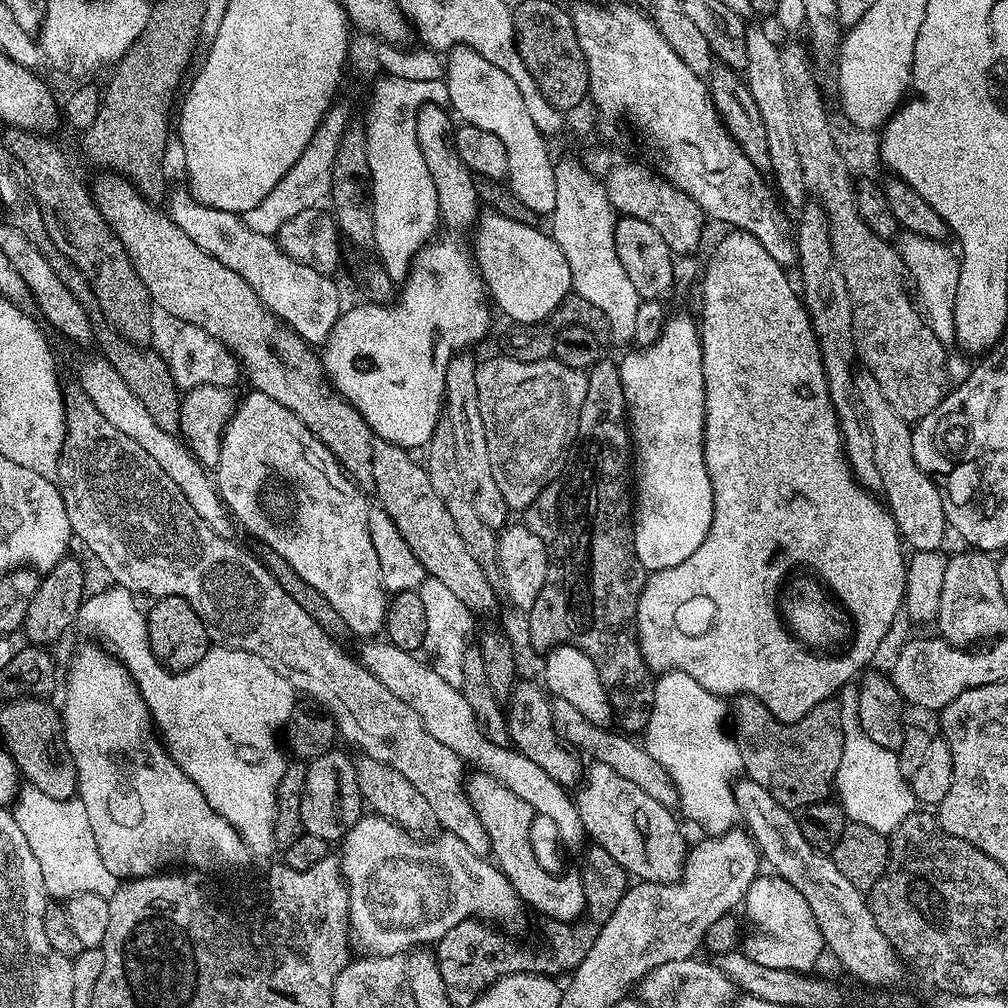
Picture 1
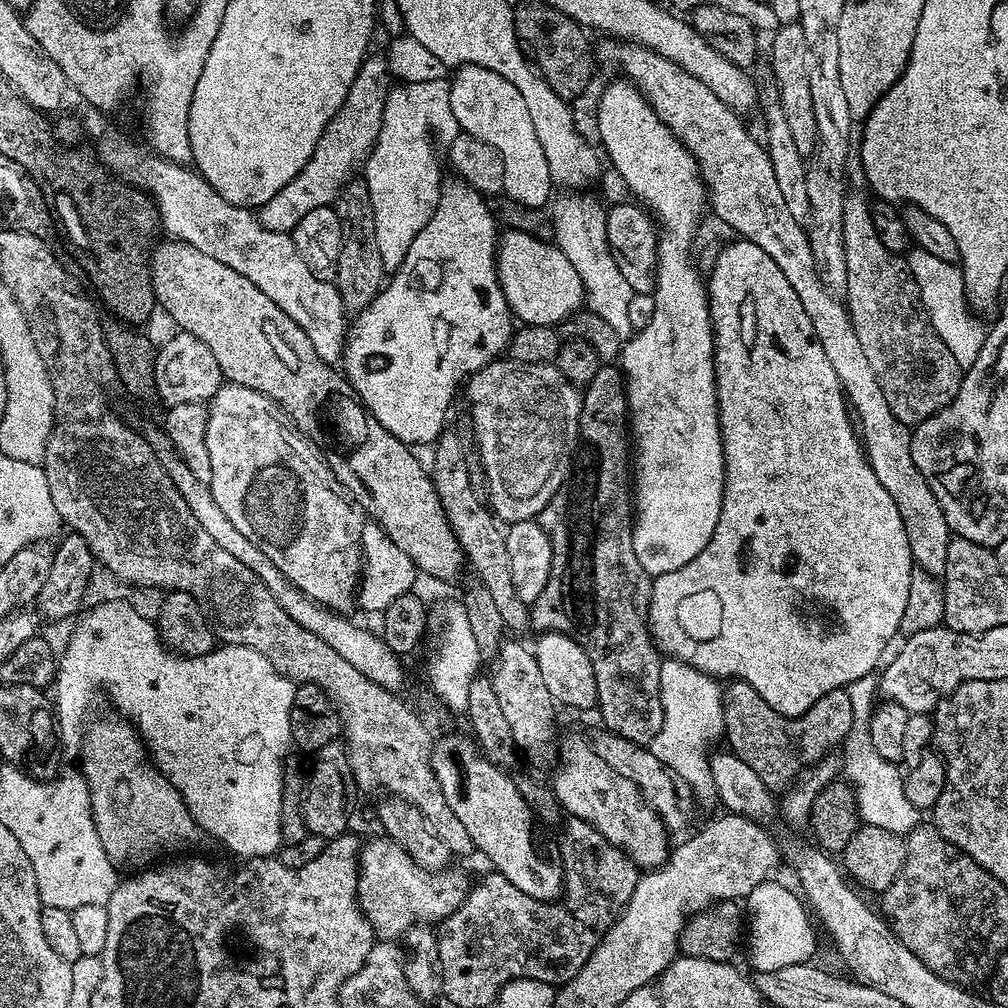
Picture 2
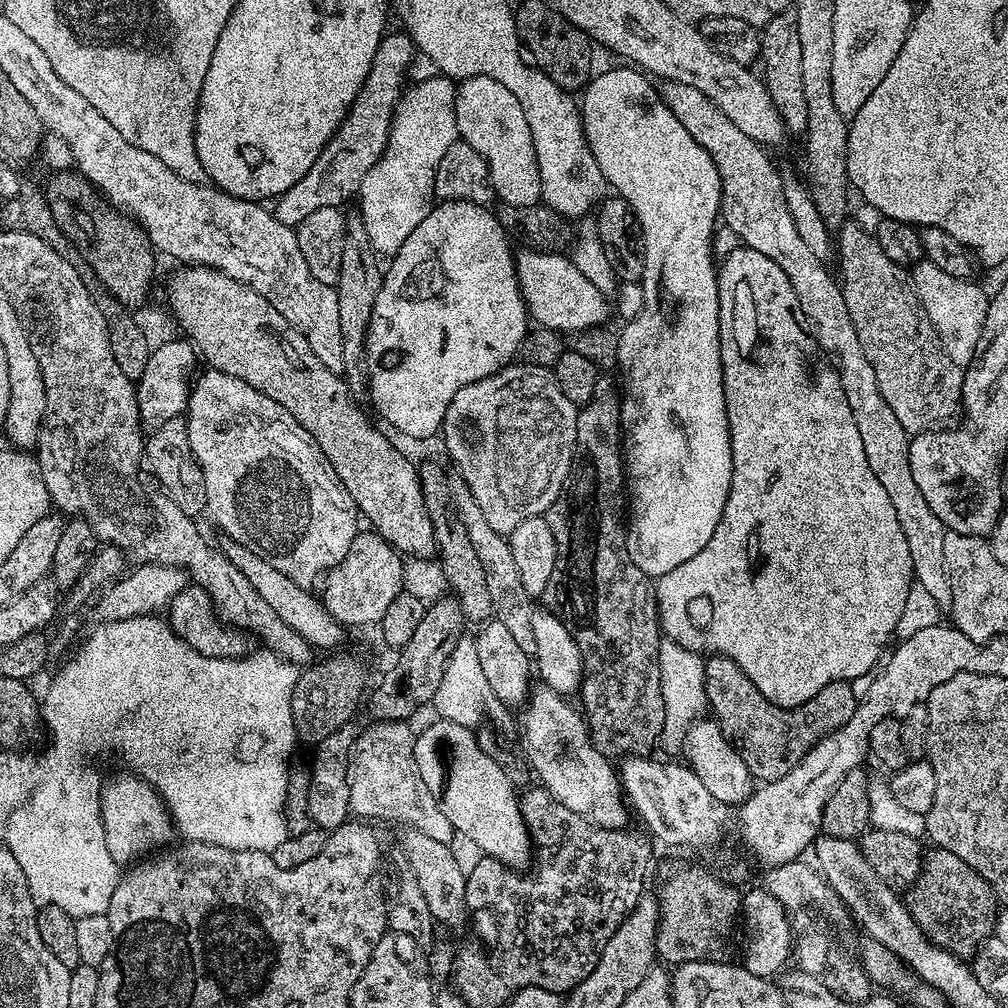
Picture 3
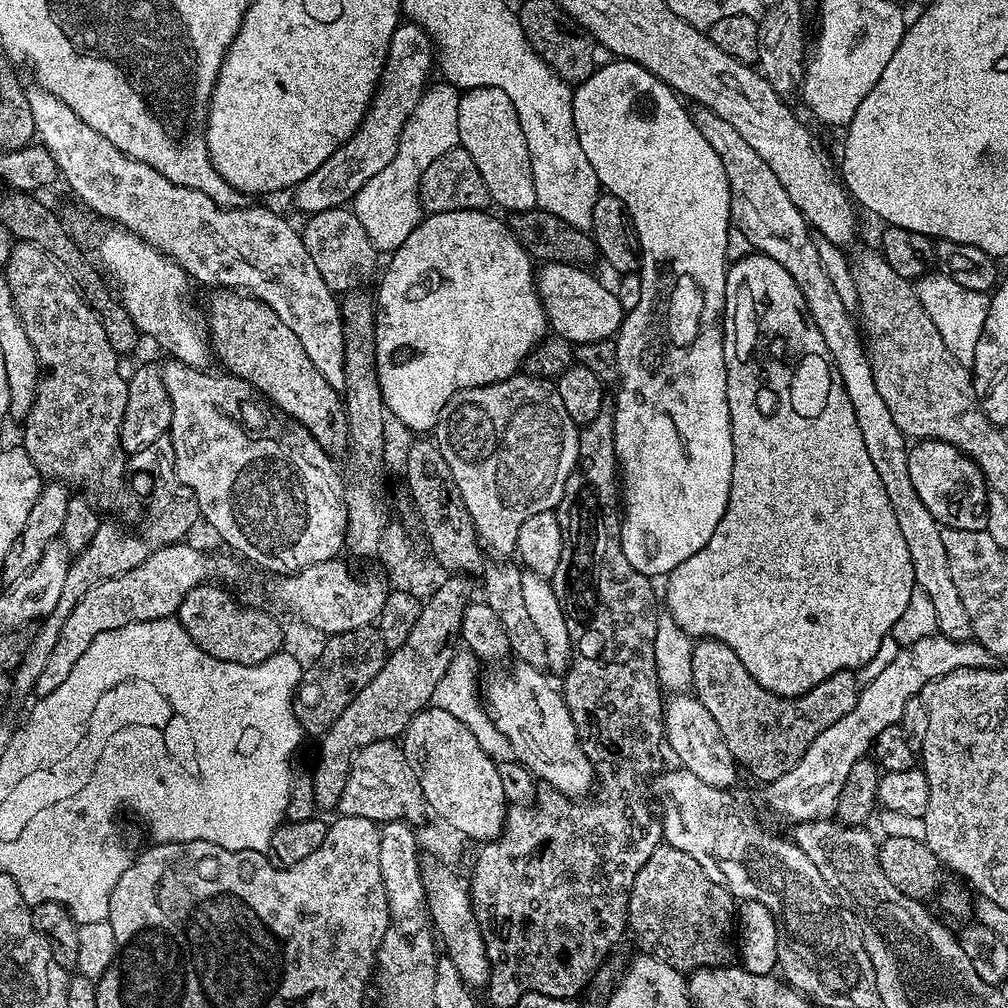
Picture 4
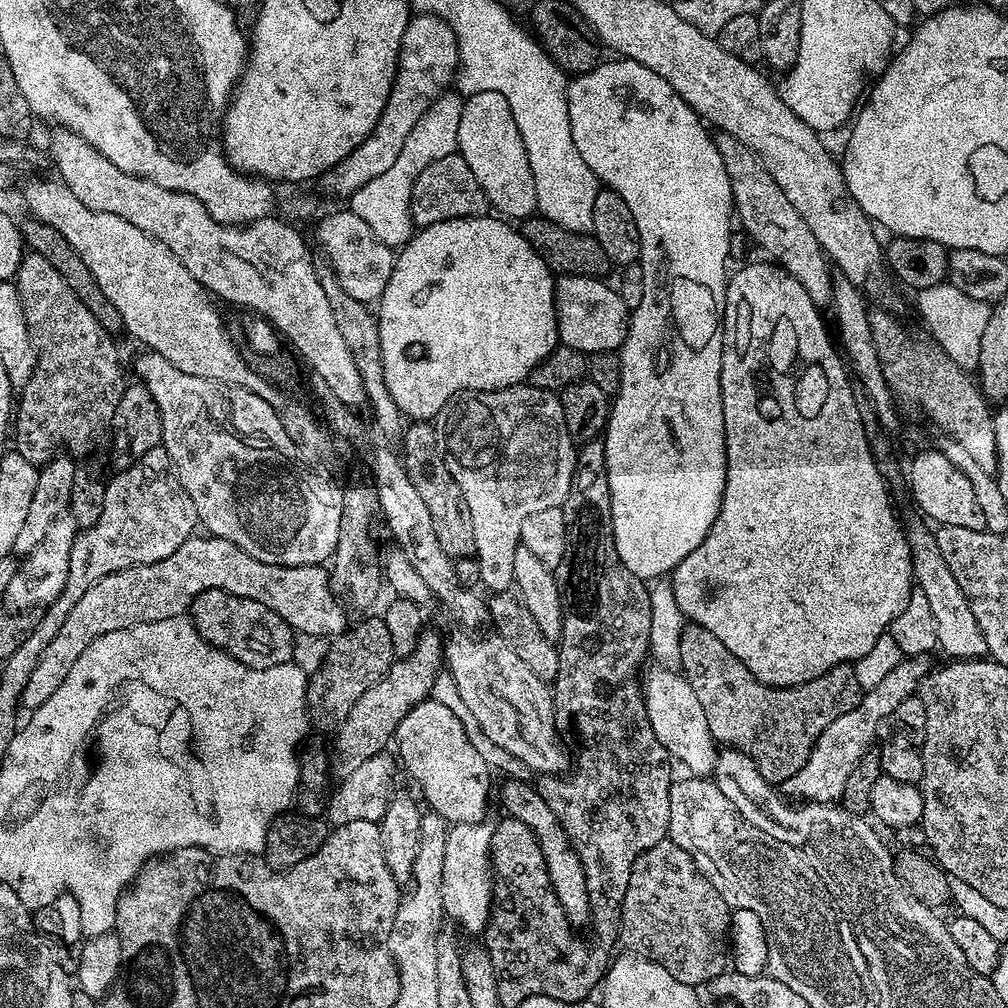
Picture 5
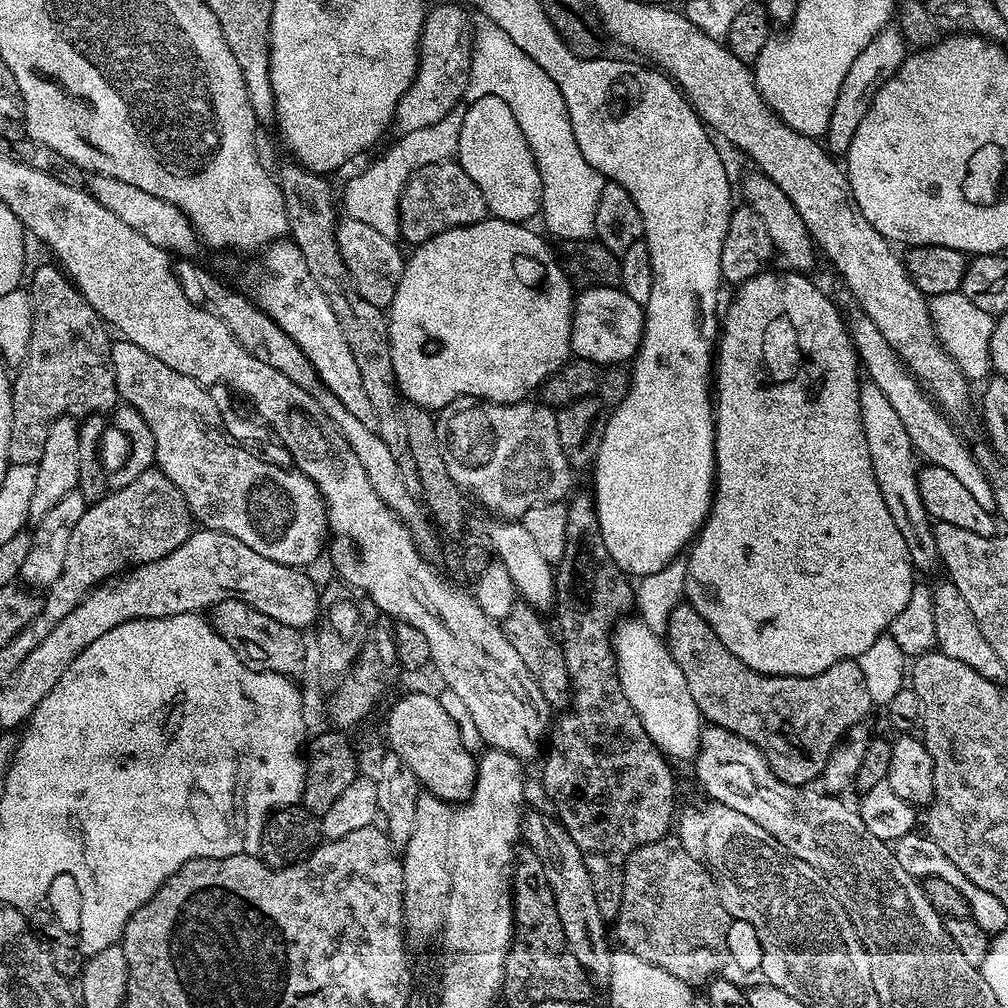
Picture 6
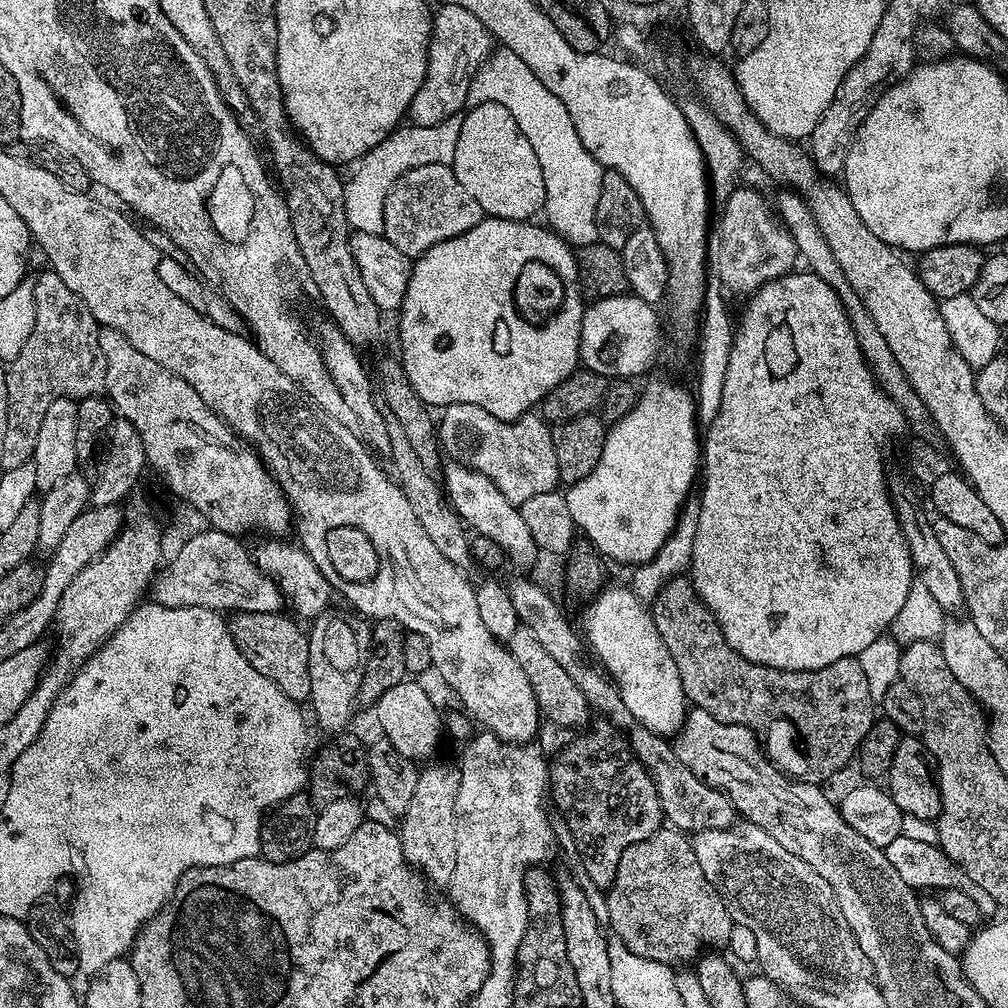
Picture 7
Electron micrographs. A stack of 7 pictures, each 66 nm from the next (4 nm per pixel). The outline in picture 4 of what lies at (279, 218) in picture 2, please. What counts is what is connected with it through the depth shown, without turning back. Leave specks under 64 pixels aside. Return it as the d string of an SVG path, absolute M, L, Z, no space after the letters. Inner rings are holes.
M401 22L394 30L394 38L390 40L380 85L372 96L372 104L358 130L341 148L334 150L334 154L330 154L330 158L326 158L326 162L322 162L322 166L314 170L314 174L296 185L296 204L304 214L345 207L355 200L358 190L362 190L362 186L366 186L366 182L370 182L374 174L379 174L384 167L390 166L394 154L398 154L403 127L430 84L428 75L431 72L434 72L432 39L419 24Z

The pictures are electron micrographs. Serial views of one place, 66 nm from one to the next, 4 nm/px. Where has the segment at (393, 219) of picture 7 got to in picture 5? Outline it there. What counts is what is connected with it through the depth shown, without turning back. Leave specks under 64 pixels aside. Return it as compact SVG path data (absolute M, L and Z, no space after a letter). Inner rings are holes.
M459 154L439 158L426 166L422 174L412 184L410 194L410 214L413 225L417 229L434 226L434 222L446 222L450 218L466 218L467 216L483 216L490 205L478 178L474 178L474 170L466 166L466 158Z

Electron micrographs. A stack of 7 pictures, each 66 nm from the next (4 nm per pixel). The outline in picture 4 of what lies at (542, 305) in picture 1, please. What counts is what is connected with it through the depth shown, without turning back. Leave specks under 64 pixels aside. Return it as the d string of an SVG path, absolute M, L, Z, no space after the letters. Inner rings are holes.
M544 264L541 269L536 272L536 289L544 304L548 327L555 335L566 338L573 346L599 340L612 340L615 337L624 320L625 311L618 302L615 291L609 285L607 288L598 277L591 276L588 270L574 264Z

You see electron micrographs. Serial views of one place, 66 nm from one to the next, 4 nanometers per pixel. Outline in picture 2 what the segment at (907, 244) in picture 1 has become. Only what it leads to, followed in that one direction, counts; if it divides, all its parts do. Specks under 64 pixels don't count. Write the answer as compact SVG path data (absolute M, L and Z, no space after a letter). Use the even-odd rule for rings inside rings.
M917 247L907 253L906 259L916 283L918 303L938 338L946 342L950 354L954 354L954 362L958 362L961 370L977 367L984 345L986 324L968 307L963 271L956 264L942 262L942 258L934 258L934 254L928 254L926 250Z

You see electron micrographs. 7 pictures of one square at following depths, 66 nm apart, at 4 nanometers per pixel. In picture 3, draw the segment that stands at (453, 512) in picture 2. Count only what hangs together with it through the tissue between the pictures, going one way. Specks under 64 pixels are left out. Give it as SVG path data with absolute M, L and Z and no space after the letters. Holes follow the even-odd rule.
M460 478L451 481L453 505L456 507L458 518L466 526L467 537L474 546L478 559L486 574L487 589L490 590L490 600L493 603L492 615L498 622L507 627L507 632L518 642L519 648L524 650L528 657L535 657L536 643L534 642L534 611L533 597L526 594L522 586L522 578L518 578L518 565L514 563L514 554L508 545L507 535L498 530L493 530L490 522L486 522L482 514L482 506L474 502L474 494Z

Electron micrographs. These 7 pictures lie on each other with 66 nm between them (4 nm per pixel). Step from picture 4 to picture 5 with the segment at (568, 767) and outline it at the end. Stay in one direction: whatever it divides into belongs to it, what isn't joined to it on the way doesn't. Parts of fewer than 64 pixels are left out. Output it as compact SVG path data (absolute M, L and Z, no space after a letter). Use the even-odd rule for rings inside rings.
M456 630L452 637L447 637L444 644L446 672L457 684L462 702L466 702L467 709L474 714L474 719L491 741L514 754L515 758L526 762L536 774L563 773L564 767L569 767L570 756L557 735L553 693L549 685L540 680L538 674L534 674L534 670L530 670L530 666L526 666L526 662L518 658L518 654L514 654L514 650L504 643L499 634L482 635L484 634L469 634L464 630Z

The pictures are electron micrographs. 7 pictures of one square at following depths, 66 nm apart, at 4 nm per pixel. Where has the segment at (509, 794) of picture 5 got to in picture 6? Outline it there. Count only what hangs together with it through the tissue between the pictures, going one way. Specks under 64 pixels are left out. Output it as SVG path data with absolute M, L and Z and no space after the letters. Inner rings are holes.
M533 810L527 811L521 819L521 837L538 858L539 871L546 876L547 885L554 896L558 920L562 923L567 948L583 966L593 985L607 987L613 951L608 948L604 928L606 921L602 917L597 899L594 898L593 883L590 882L590 874L586 870L581 848L555 817Z

